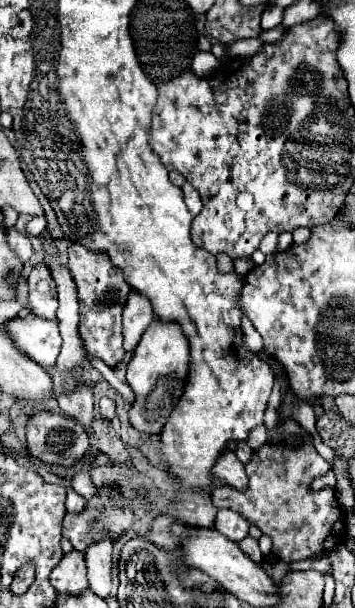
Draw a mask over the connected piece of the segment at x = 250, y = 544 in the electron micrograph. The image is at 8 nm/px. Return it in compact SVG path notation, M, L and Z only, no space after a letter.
M246 537L246 539L242 539L242 541L238 543L238 547L240 547L254 563L262 563L262 553L260 553L260 549L258 549L258 541L256 541L256 539Z

